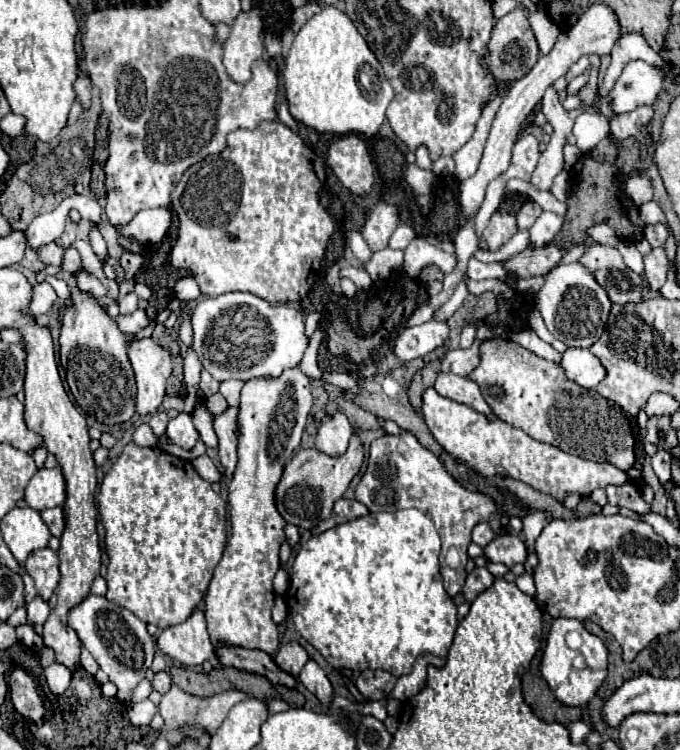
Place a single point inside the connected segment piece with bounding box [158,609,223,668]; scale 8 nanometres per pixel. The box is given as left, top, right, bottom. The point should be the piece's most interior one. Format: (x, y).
(189, 643)

